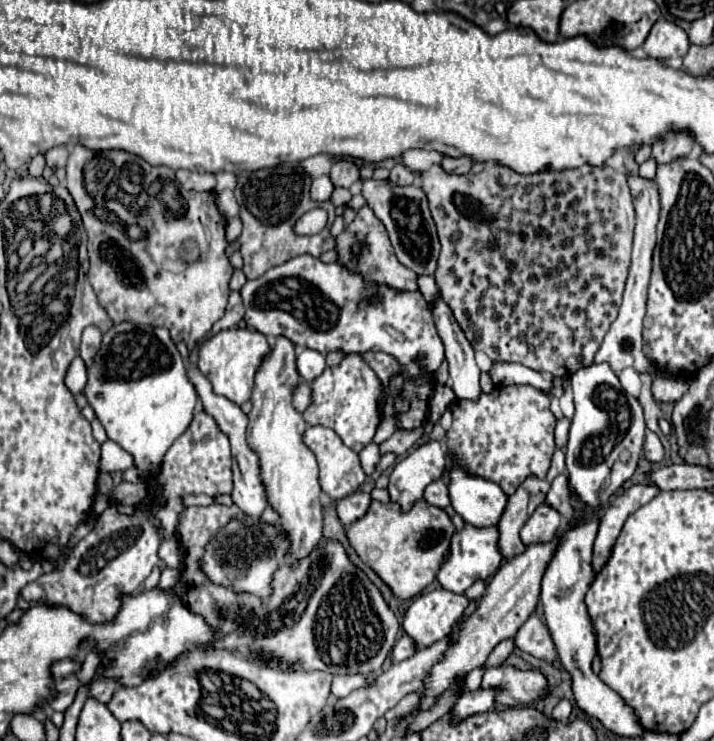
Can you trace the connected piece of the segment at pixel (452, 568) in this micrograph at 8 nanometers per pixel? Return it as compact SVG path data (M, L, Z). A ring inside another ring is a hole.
M467 524L465 528L461 528L453 536L449 556L437 574L437 580L441 582L441 586L455 594L463 594L475 580L485 580L491 574L495 574L501 564L501 552L497 548L497 538L499 538L499 530L495 526L475 528L475 526Z

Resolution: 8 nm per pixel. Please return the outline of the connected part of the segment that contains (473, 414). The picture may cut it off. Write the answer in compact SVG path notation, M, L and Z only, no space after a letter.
M495 386L493 392L481 396L477 400L457 400L451 406L453 412L453 424L445 434L445 444L447 444L447 468L445 472L451 470L451 458L457 458L459 464L473 476L491 480L501 486L501 490L511 496L519 484L527 476L537 476L545 478L551 456L555 452L555 442L553 442L553 430L555 430L555 416L549 410L549 394L533 388L533 386Z

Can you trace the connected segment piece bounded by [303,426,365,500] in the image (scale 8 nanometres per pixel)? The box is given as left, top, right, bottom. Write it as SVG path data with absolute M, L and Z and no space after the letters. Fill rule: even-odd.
M309 426L305 430L305 434L303 434L303 440L305 440L305 444L311 448L311 452L317 458L317 464L319 464L319 484L321 484L321 488L323 488L323 492L327 496L331 496L333 500L339 500L339 498L349 496L351 492L355 492L363 484L365 472L361 468L359 454L353 452L351 448L347 448L343 444L343 440L335 434L335 430L327 428L327 426Z

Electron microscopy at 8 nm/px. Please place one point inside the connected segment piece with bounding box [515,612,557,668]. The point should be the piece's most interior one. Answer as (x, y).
(533, 638)

